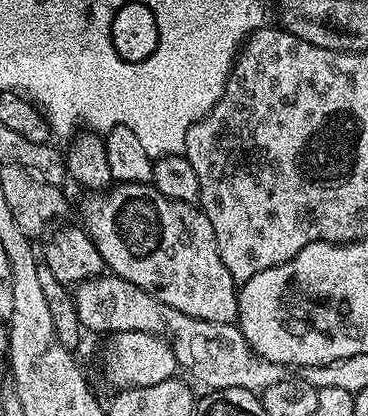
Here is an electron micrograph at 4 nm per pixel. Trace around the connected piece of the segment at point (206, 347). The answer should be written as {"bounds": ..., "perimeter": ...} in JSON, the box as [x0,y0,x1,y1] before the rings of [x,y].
{"bounds":[73,276,285,392],"perimeter":[[[98,276],[74,287],[73,297],[77,316],[84,331],[117,335],[120,332],[149,332],[162,334],[170,341],[175,361],[183,366],[208,391],[225,388],[245,388],[262,392],[269,384],[277,384],[285,377],[284,367],[265,360],[245,340],[238,325],[230,322],[210,322],[185,316],[169,304],[161,304],[137,284],[114,276]]]}

